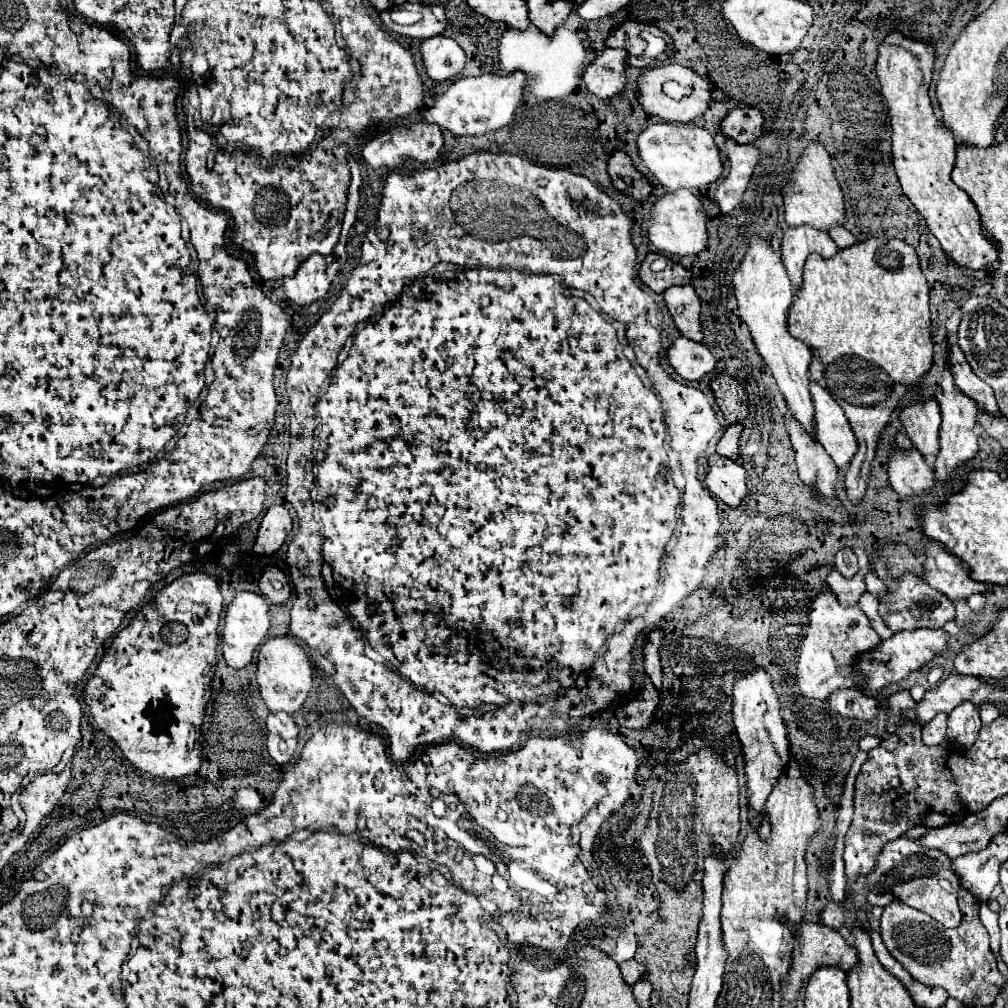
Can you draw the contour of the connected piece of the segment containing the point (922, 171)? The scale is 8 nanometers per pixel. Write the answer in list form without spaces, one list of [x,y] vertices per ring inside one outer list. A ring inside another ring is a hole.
[[[890,33],[878,47],[876,75],[882,85],[882,95],[892,119],[892,157],[898,181],[904,195],[920,211],[926,225],[940,241],[946,257],[958,267],[970,271],[986,269],[992,275],[992,265],[1000,261],[998,247],[984,235],[982,221],[970,197],[952,181],[952,165],[956,163],[956,139],[934,117],[928,87],[932,79],[934,49],[930,43],[906,39],[900,33]]]

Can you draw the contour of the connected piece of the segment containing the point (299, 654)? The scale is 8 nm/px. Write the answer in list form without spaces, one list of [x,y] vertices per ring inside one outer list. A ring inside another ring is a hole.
[[[286,637],[268,639],[260,647],[260,653],[258,653],[256,681],[260,685],[262,699],[272,713],[284,711],[284,713],[294,715],[296,711],[302,709],[302,705],[312,689],[312,667],[310,667],[306,651],[298,643],[292,643]]]

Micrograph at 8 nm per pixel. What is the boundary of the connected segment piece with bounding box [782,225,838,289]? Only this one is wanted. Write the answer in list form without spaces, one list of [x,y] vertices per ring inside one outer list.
[[[808,225],[788,227],[782,239],[782,263],[788,271],[788,279],[796,289],[800,289],[800,283],[802,283],[804,261],[812,253],[818,253],[820,257],[830,259],[838,253],[838,247],[828,233],[816,231]]]

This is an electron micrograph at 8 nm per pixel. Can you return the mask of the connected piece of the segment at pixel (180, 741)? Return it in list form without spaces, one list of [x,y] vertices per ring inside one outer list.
[[[208,573],[182,575],[164,587],[148,609],[136,613],[132,623],[114,637],[94,677],[86,683],[84,701],[88,703],[94,721],[120,747],[122,755],[144,773],[170,781],[200,771],[202,753],[190,749],[190,735],[200,737],[206,705],[212,695],[210,683],[216,669],[220,615],[222,593],[216,577]]]

